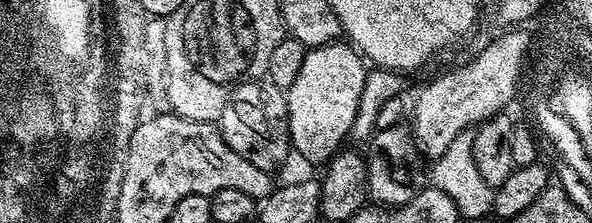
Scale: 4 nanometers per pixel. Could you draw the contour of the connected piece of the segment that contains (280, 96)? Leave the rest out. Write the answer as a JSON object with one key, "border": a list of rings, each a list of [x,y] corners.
{"border":[[[268,80],[243,82],[230,91],[230,100],[220,119],[220,129],[226,143],[244,156],[244,160],[256,164],[256,168],[277,171],[277,166],[284,165],[286,157],[292,154],[286,96]]]}

